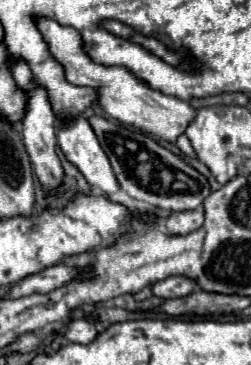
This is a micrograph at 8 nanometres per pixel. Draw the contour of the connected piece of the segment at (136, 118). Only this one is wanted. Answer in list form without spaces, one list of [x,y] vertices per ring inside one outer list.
[[[40,18],[38,28],[50,46],[52,56],[56,56],[56,60],[64,66],[66,80],[70,84],[76,84],[76,86],[96,88],[98,90],[98,106],[102,106],[118,122],[134,126],[150,136],[156,136],[164,142],[174,144],[176,138],[180,134],[184,134],[188,124],[194,120],[196,110],[190,104],[186,104],[174,96],[166,96],[162,92],[148,88],[142,80],[136,80],[136,76],[132,76],[132,72],[128,72],[126,68],[94,64],[88,58],[88,54],[84,52],[84,48],[82,48],[84,42],[80,40],[80,34],[74,28],[60,26],[58,22],[54,22],[50,18]]]

